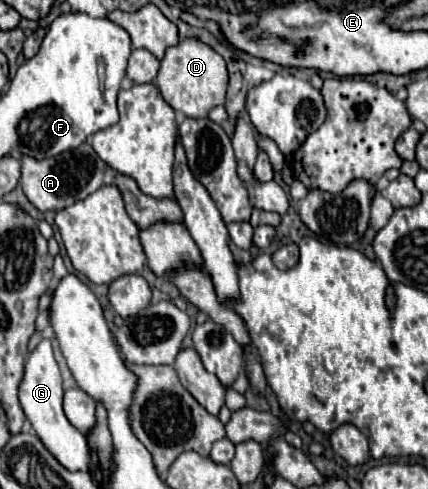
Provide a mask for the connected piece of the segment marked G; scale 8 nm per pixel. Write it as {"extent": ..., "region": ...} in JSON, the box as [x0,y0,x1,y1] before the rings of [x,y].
{"extent":[18,339,90,471],"region":[[[44,339],[36,345],[36,349],[28,355],[26,365],[24,365],[24,377],[18,387],[18,399],[24,409],[26,419],[32,423],[36,435],[44,443],[44,447],[68,469],[68,471],[88,471],[90,465],[90,449],[86,437],[70,425],[70,421],[64,417],[62,409],[62,377],[58,363],[54,359],[52,343],[50,339]]]}

